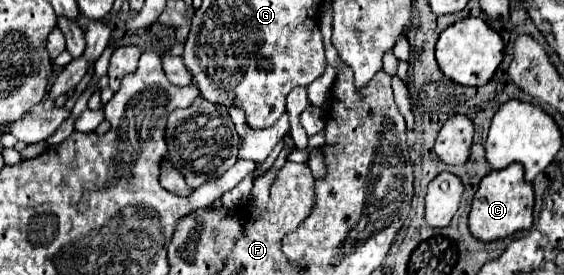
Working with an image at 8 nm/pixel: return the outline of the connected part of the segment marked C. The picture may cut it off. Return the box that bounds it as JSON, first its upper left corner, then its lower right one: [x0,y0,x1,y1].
[468,163,534,241]

